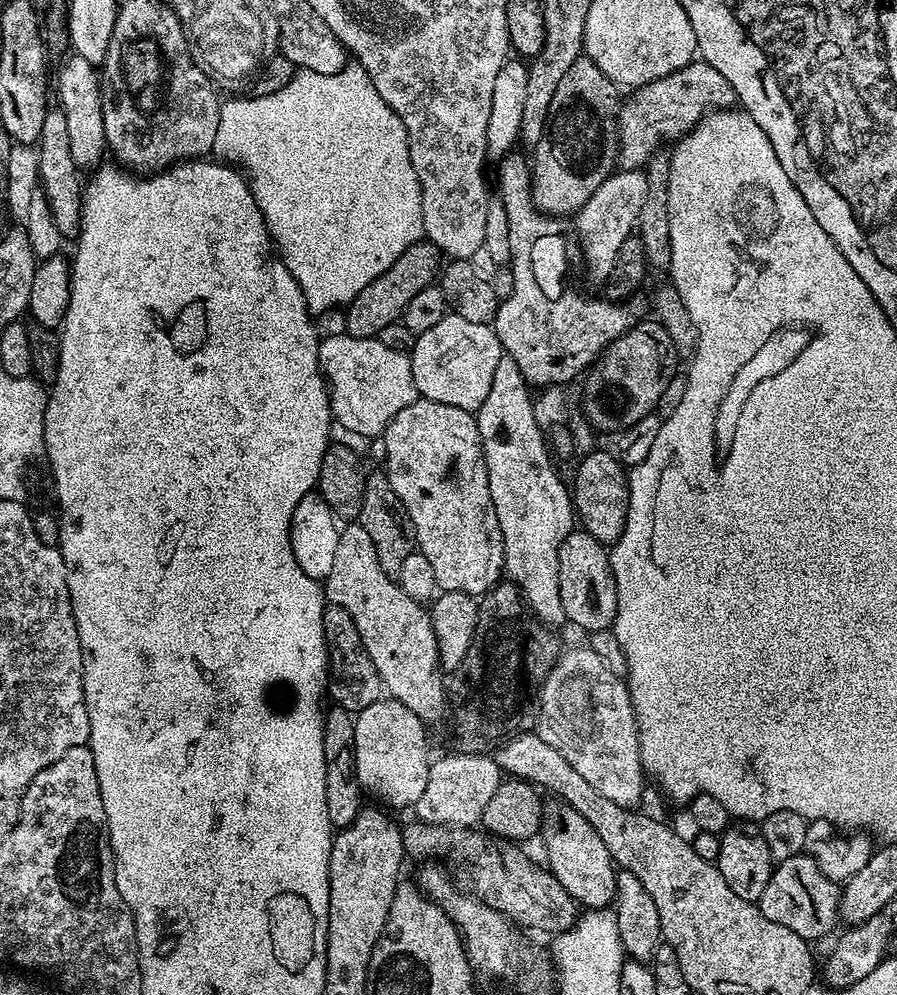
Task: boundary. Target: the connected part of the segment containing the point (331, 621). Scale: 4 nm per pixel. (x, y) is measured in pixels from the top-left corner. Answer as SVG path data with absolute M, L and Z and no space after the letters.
M328 606L324 609L324 637L328 639L328 662L330 679L326 689L333 705L345 708L357 714L366 710L371 703L378 702L382 697L382 685L378 670L374 670L374 662L366 654L360 641L358 630L354 626L354 618L346 614L344 608Z

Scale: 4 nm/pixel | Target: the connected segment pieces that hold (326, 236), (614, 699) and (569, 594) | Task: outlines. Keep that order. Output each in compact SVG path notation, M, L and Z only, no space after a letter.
M348 62L338 74L311 74L310 82L312 82L312 88L289 86L274 94L253 95L252 100L225 99L220 106L218 138L214 138L214 152L221 161L235 162L242 169L248 185L252 188L254 198L258 202L258 210L262 210L268 232L272 235L275 251L283 260L286 270L290 270L294 282L298 282L306 298L309 312L321 314L351 303L360 290L365 289L388 267L393 266L408 247L423 241L425 235L422 218L422 190L418 182L418 174L414 174L414 162L410 162L406 126L402 126L402 118L398 118L398 114L394 114L394 110L386 106L382 94L374 90L374 82L370 82L366 70L361 68L359 63Z
M589 646L572 648L565 651L556 665L550 670L538 693L538 735L545 742L554 746L598 794L610 798L610 802L618 802L618 806L635 809L636 803L644 796L644 780L646 773L640 761L640 739L632 699L628 693L625 677L614 674Z
M573 530L562 542L558 550L558 590L562 594L564 619L569 625L577 624L584 634L606 631L615 625L622 592L612 573L609 549L589 532Z

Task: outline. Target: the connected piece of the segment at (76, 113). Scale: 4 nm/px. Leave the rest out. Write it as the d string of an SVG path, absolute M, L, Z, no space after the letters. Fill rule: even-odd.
M72 54L54 76L54 92L60 95L60 108L64 111L62 122L70 138L70 158L74 158L77 169L92 170L105 159L108 139L102 120L100 101L100 78L97 69L86 58ZM104 156L104 157L103 157Z

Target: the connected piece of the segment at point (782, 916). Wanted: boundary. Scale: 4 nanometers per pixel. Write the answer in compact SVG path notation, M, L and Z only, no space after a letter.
M807 854L791 856L773 867L770 882L766 882L766 890L762 890L758 906L770 922L778 922L778 926L794 930L794 934L803 940L815 942L823 936L833 935L832 927L840 920L840 889L837 881L818 870L818 862L814 862L814 858Z

